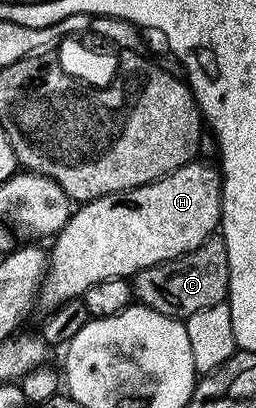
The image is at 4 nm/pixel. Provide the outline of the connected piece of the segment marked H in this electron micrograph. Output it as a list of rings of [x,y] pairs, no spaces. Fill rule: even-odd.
[[[187,163],[170,172],[168,176],[162,176],[145,186],[137,186],[128,192],[114,192],[80,203],[54,237],[55,245],[50,245],[47,273],[43,275],[43,283],[37,297],[38,307],[50,310],[70,300],[80,299],[85,290],[93,286],[93,282],[134,277],[136,272],[184,256],[205,243],[221,224],[223,185],[216,169],[214,172],[209,165],[199,163]]]

